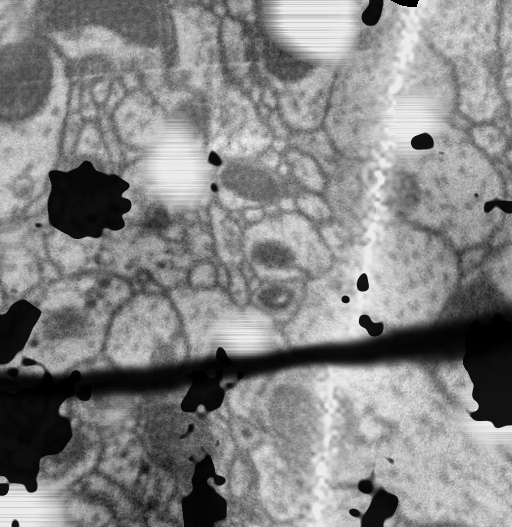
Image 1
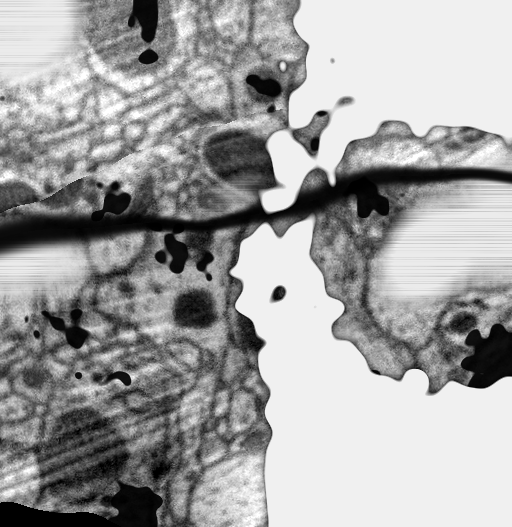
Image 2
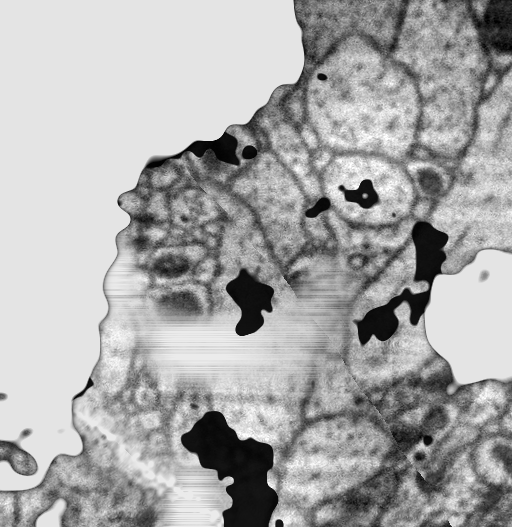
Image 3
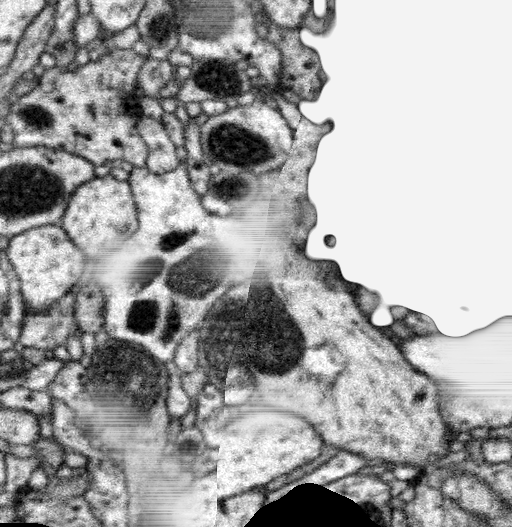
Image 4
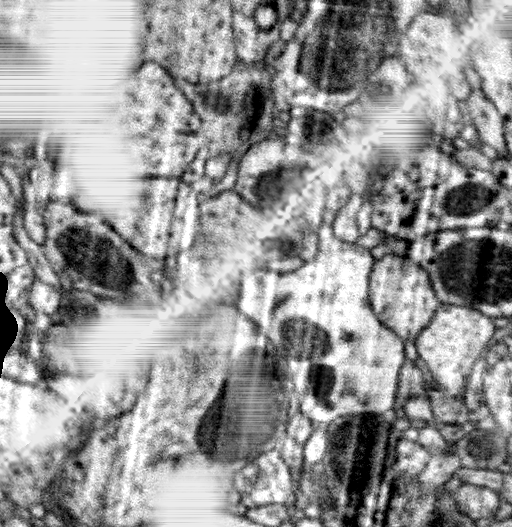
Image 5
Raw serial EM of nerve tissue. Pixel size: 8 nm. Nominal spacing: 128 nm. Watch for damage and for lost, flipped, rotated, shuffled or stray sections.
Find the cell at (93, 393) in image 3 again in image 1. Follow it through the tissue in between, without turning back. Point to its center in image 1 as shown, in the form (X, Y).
(148, 340)

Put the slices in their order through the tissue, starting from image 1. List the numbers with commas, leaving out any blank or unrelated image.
1, 4, 5, 2, 3

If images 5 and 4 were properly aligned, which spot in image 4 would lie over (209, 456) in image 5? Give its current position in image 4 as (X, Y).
(284, 360)

